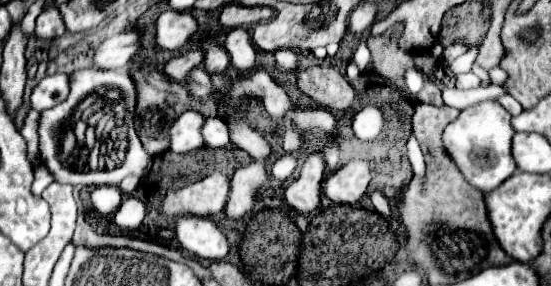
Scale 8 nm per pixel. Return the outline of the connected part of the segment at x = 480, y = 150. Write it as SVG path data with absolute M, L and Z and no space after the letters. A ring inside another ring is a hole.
M483 101L463 109L461 115L445 127L443 143L447 145L451 157L459 165L465 179L483 193L495 191L505 179L509 179L517 171L517 163L511 155L515 131L509 121L511 115L497 101Z

